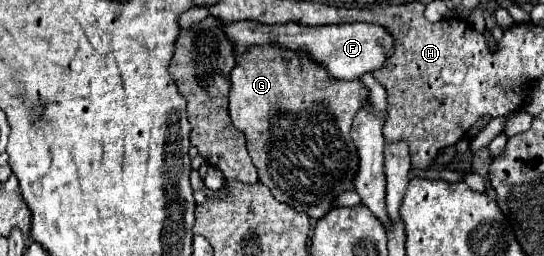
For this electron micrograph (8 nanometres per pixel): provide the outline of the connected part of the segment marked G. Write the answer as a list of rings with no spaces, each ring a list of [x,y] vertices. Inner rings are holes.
[[[278,44],[252,46],[246,48],[246,52],[234,50],[234,54],[236,66],[230,72],[230,116],[234,128],[238,128],[246,138],[246,148],[258,168],[260,182],[268,186],[278,202],[284,202],[314,220],[322,218],[338,194],[352,190],[358,154],[350,138],[350,128],[354,114],[366,102],[366,86],[360,78],[332,78],[328,70],[310,60],[306,52],[288,50]]]

